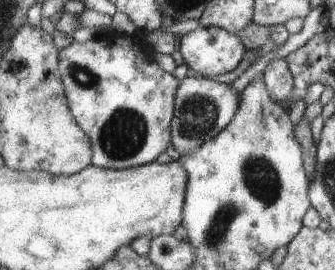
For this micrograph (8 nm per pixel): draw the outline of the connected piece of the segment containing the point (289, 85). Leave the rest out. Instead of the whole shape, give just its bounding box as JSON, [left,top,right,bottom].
[262,57,296,103]

